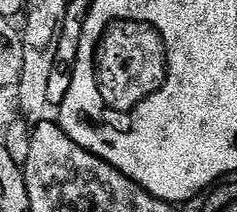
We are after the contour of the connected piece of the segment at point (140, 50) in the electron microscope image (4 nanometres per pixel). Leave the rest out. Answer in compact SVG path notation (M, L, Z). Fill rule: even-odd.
M116 21L103 30L103 38L97 42L95 53L94 84L98 85L103 96L104 106L110 107L116 114L126 115L136 109L149 95L153 95L165 84L167 79L167 49L163 46L161 35L151 25L142 25L140 21Z

